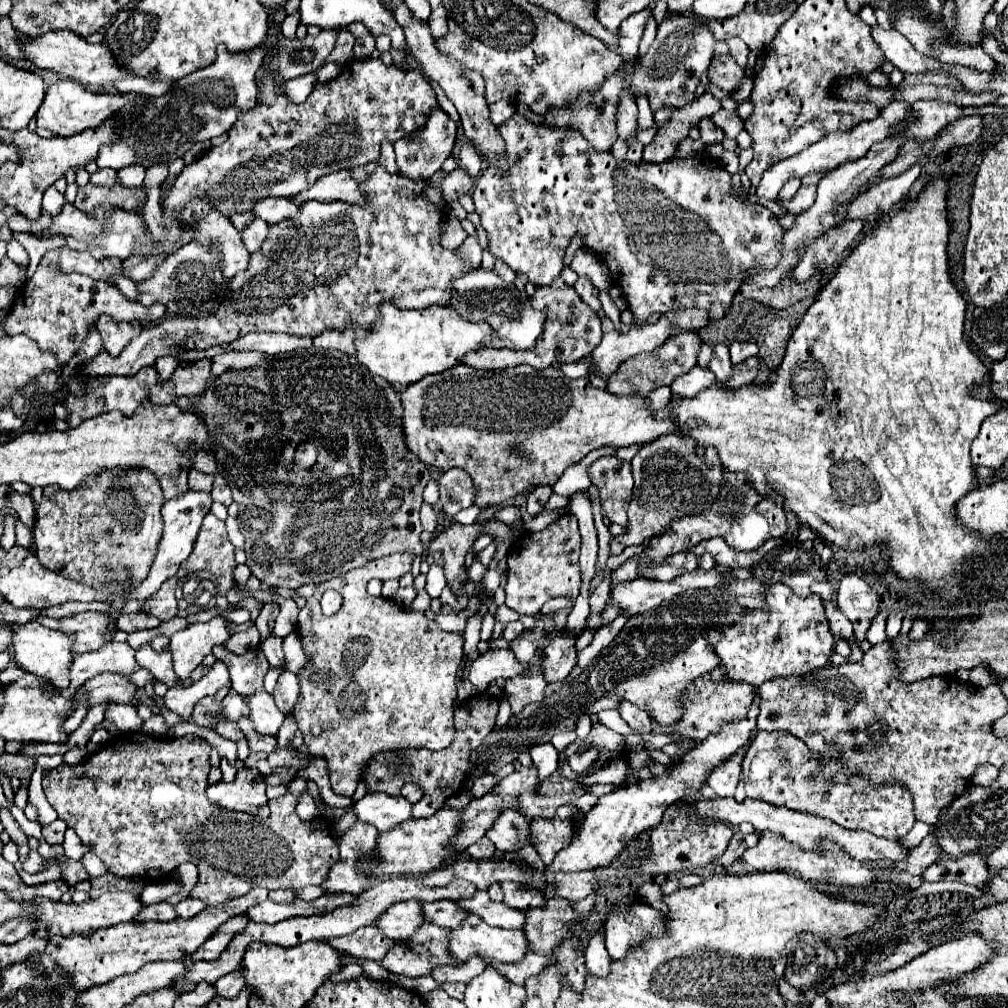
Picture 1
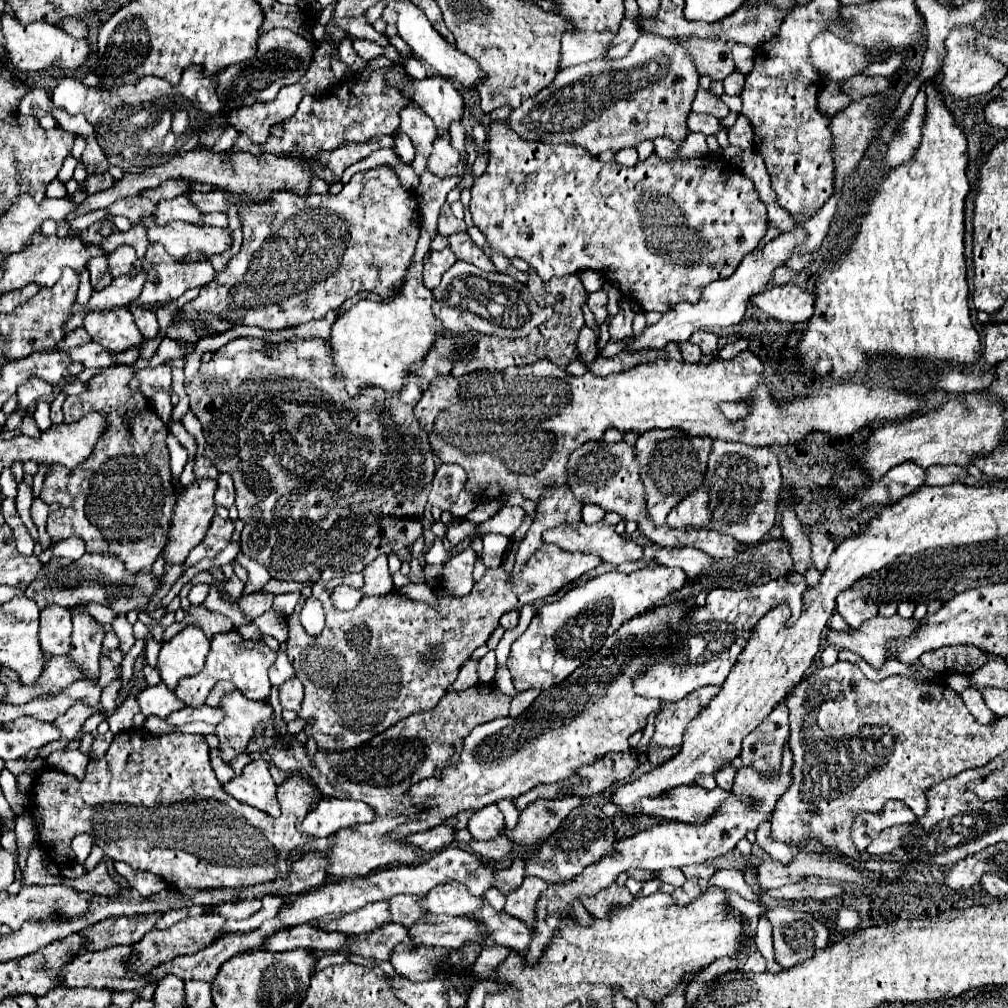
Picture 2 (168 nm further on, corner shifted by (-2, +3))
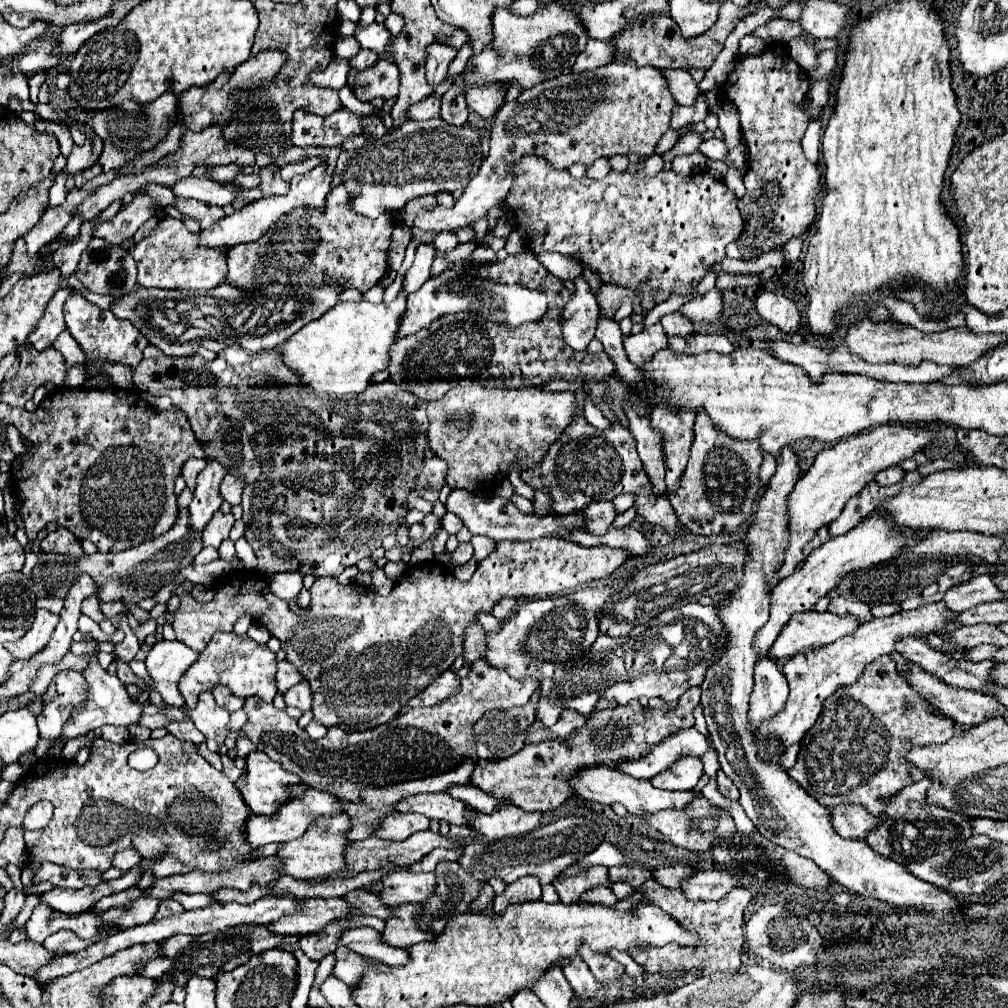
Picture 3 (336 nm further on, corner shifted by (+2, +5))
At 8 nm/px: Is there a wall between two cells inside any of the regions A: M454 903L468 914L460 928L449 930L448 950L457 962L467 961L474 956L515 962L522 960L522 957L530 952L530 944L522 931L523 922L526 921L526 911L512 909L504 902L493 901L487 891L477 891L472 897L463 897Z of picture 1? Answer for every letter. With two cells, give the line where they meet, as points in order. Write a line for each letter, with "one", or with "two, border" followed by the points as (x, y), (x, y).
A: two, border (468, 914), (477, 914), (491, 926), (521, 929)

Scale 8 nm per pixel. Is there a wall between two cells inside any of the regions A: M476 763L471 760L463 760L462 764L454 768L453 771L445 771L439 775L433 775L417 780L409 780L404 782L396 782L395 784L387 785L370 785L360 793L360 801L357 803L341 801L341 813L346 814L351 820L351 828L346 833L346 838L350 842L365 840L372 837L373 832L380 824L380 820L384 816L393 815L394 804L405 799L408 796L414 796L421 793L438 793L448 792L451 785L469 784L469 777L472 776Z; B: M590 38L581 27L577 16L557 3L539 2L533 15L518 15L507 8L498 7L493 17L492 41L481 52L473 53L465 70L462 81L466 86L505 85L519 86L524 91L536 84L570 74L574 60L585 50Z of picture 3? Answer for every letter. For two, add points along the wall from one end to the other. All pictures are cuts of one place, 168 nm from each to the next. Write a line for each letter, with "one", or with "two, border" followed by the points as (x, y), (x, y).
A: one
B: one

